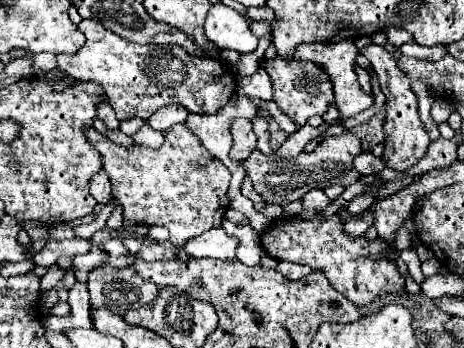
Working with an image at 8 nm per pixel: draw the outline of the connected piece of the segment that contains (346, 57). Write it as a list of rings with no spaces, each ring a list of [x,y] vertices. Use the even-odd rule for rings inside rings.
[[[340,40],[340,42],[314,42],[314,44],[300,44],[296,50],[294,50],[294,58],[296,60],[310,60],[310,62],[316,62],[318,66],[322,66],[326,70],[326,74],[332,78],[332,84],[334,84],[334,96],[336,96],[336,102],[340,102],[340,120],[342,122],[344,118],[348,116],[354,116],[366,108],[370,108],[374,104],[374,96],[372,94],[366,94],[358,80],[356,80],[356,72],[354,72],[354,62],[356,62],[356,56],[358,56],[358,48],[354,44],[354,40]]]

